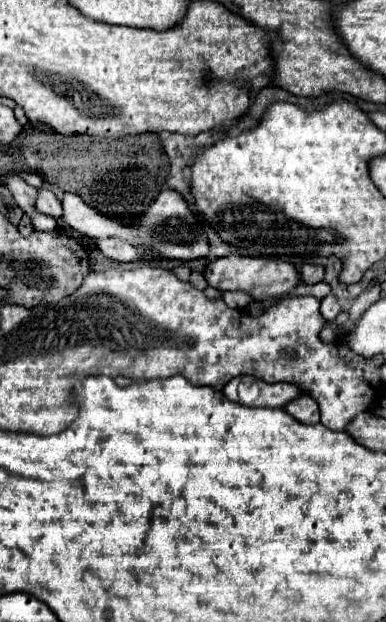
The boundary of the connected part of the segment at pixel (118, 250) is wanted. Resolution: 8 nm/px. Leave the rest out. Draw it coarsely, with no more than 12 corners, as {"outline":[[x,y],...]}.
{"outline":[[101,239],[97,249],[113,261],[135,261],[135,249],[121,239]]}

